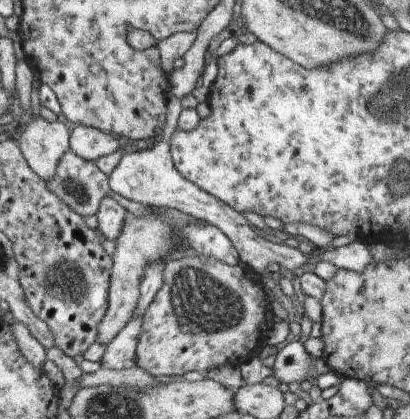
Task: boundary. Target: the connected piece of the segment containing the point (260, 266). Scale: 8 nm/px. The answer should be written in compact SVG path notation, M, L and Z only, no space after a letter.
M164 136L164 140L160 140L160 142L155 145L149 145L147 148L136 150L134 152L128 150L128 152L123 153L111 174L107 176L110 192L115 192L126 198L126 200L132 200L132 202L138 202L138 204L142 204L142 206L153 209L159 209L162 208L162 206L174 208L174 210L180 210L180 212L190 214L192 218L200 219L205 223L216 226L218 230L221 230L228 237L232 246L237 250L239 264L250 267L259 275L262 275L264 272L278 265L284 266L290 271L297 272L307 268L309 264L312 263L313 253L304 256L304 254L301 254L297 248L293 249L284 245L280 240L280 237L259 233L249 225L242 213L232 210L232 208L225 205L221 200L214 198L211 194L208 194L196 185L193 185L189 180L182 178L182 176L179 175L179 172L174 168L168 150L169 146L166 144L166 136Z

